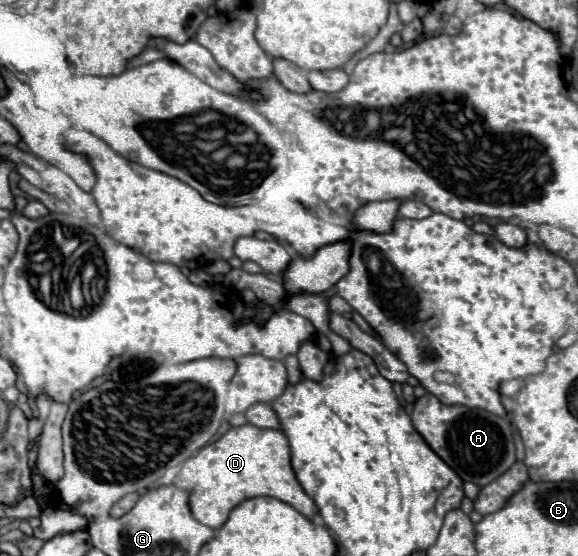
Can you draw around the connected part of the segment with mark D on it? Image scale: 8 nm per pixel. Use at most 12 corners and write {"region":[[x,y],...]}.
{"region":[[250,424],[188,458],[176,482],[214,530],[240,502],[314,500],[280,430]]}

